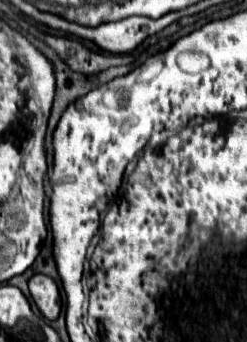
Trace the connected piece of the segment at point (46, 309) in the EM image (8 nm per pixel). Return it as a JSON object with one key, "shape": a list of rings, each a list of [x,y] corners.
{"shape":[[[34,275],[28,281],[28,287],[30,287],[30,295],[32,295],[36,307],[42,311],[42,315],[50,321],[56,319],[60,315],[60,305],[62,305],[56,281],[48,275]]]}

